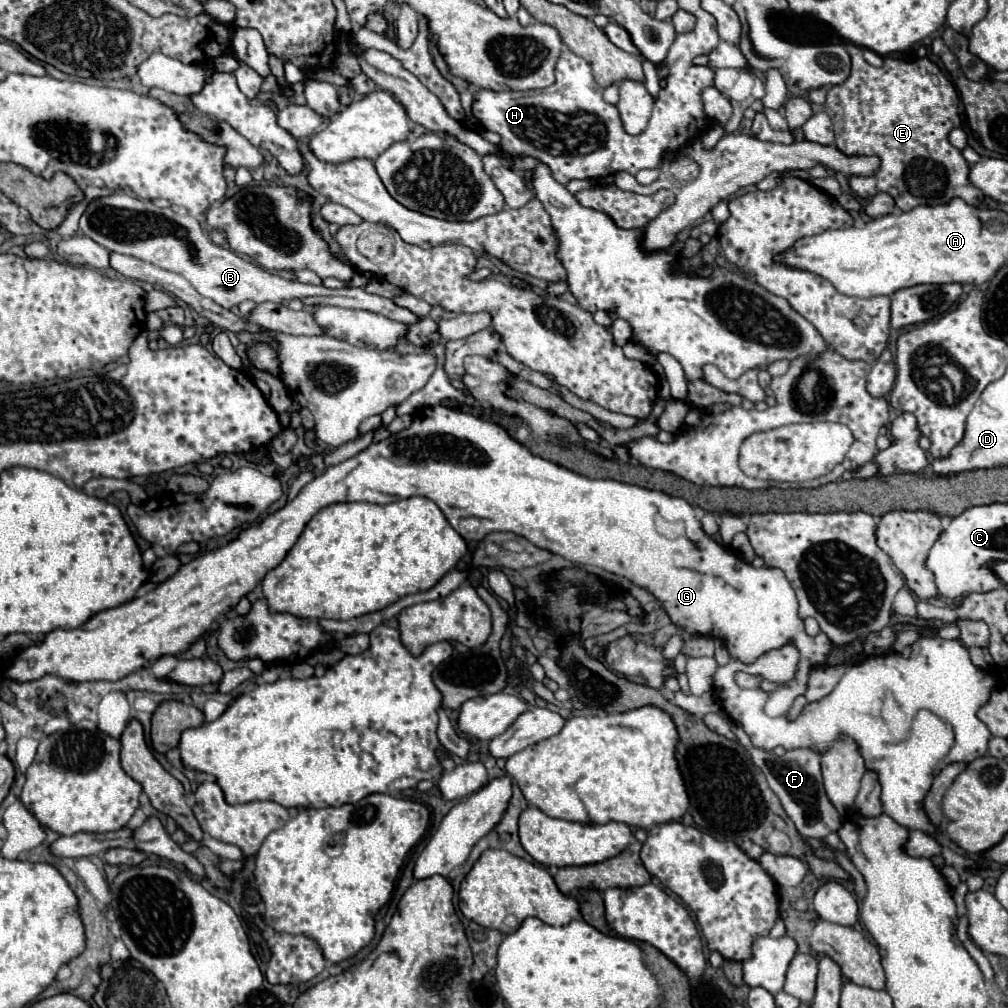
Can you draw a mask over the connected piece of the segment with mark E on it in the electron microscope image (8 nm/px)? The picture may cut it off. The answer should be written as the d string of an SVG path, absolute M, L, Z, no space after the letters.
M848 43L846 49L852 57L852 73L844 85L830 87L826 97L826 115L832 119L836 135L834 147L844 155L876 155L880 159L880 169L874 175L849 177L852 193L862 199L880 192L889 193L902 211L910 211L918 205L944 205L954 197L964 199L972 207L982 207L984 193L968 181L970 165L962 157L962 151L948 141L948 133L960 127L958 93L951 79L926 57L912 63L886 57L882 67L872 67L864 61L860 47Z

